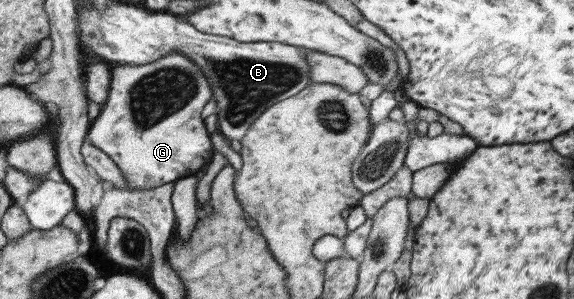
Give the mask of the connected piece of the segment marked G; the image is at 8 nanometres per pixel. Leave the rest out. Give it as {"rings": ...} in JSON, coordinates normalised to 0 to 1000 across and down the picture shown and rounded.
{"rings":[[[301,171],[260,214],[214,211],[192,237],[186,334],[153,428],[150,475],[200,538],[225,629],[253,635],[307,609],[366,545],[373,492],[350,375],[373,328],[369,288],[328,187]]]}

